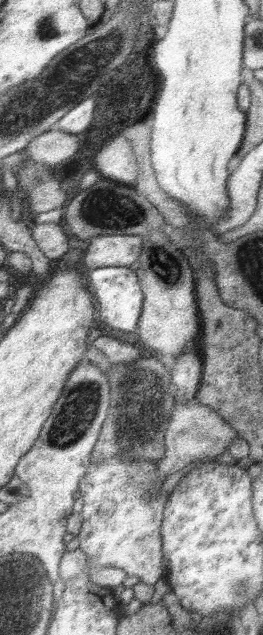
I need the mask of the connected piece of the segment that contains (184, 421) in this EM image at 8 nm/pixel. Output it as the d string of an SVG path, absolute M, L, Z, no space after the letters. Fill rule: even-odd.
M190 399L188 403L178 403L178 401L174 403L170 419L166 421L164 435L166 435L164 437L166 455L158 461L158 475L166 475L166 477L194 461L222 455L226 447L238 437L214 409L198 403L196 399Z

